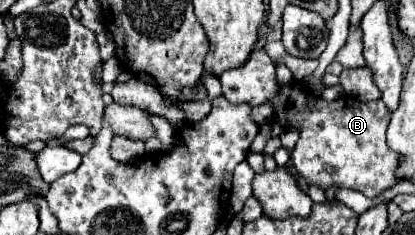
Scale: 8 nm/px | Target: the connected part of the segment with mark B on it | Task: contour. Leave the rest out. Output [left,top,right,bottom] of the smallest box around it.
[219,47,399,197]

